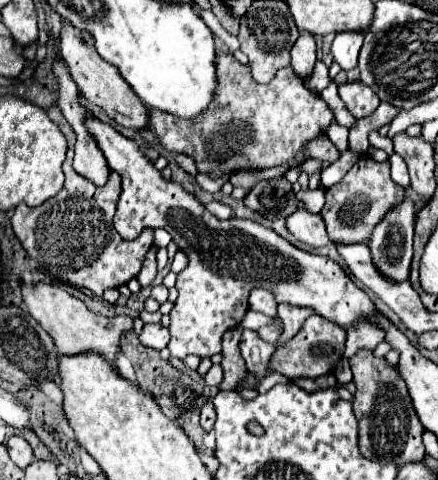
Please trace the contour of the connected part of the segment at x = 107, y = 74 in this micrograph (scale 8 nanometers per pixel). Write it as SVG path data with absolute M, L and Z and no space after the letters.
M62 21L62 29L60 29L60 55L66 61L70 75L78 85L80 95L84 95L90 103L98 105L100 109L104 109L106 115L122 127L130 127L134 131L150 129L148 127L148 109L144 107L144 103L140 103L140 99L136 99L136 93L128 87L128 83L124 81L120 71L116 67L112 67L110 63L106 63L92 45L86 45L86 41L82 41L74 33L74 27L66 21Z

